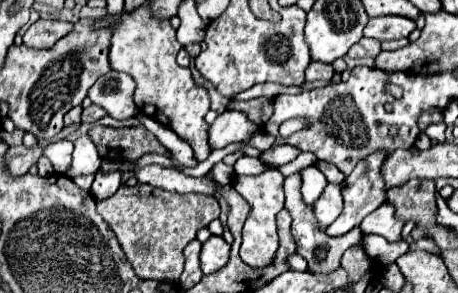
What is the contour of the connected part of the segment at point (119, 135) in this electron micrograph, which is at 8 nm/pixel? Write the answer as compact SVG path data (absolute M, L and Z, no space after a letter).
M141 124L131 128L93 126L89 138L105 160L135 160L145 152L161 152L171 158L171 152Z

